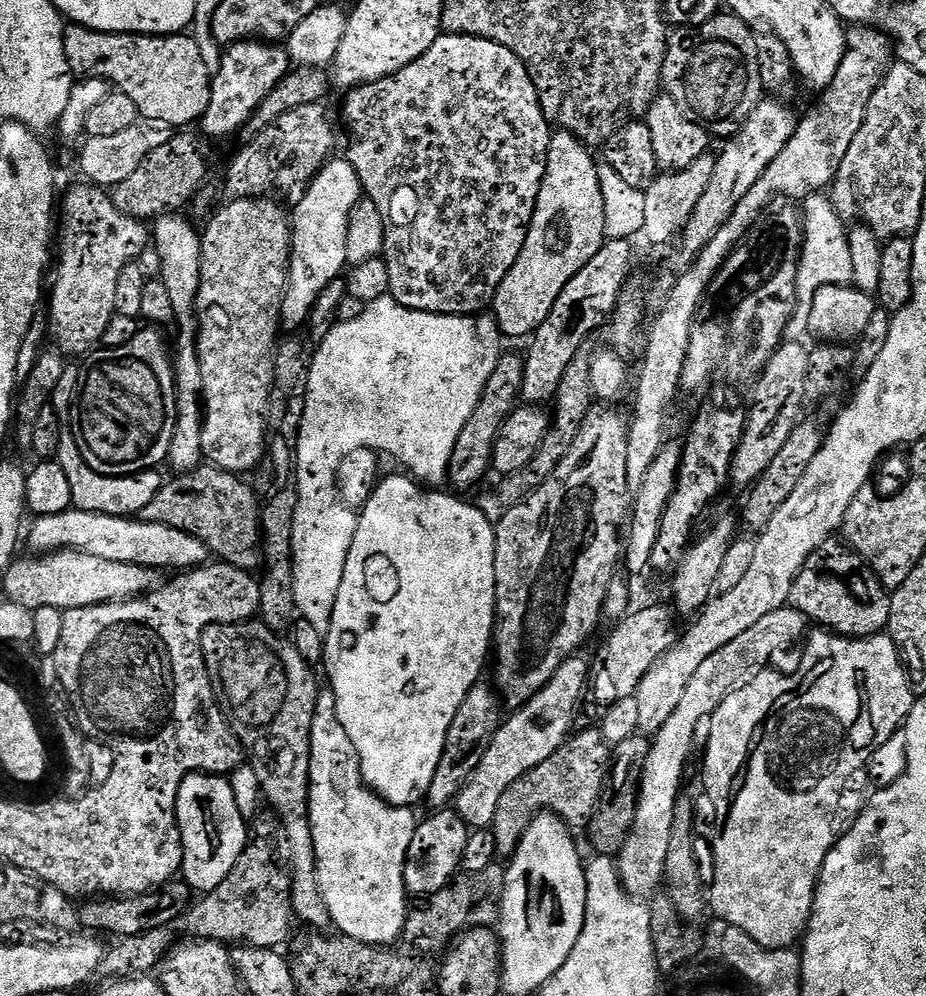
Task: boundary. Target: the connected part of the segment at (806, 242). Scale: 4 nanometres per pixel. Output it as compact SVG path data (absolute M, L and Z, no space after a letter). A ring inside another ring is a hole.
M827 195L809 196L802 204L802 243L800 264L796 267L796 294L810 298L822 286L852 284L854 266L850 263L850 246L845 221L836 213Z

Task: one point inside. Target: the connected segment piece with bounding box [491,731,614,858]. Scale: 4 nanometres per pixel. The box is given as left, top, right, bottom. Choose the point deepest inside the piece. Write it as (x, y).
(570, 782)

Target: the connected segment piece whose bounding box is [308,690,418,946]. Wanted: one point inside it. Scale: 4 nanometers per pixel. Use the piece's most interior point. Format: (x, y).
(360, 842)

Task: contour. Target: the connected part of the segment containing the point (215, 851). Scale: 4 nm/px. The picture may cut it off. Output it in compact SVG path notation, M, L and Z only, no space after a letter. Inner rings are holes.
M193 772L185 776L176 799L176 824L180 827L180 841L184 851L182 879L193 893L213 892L234 870L234 862L248 845L250 833L231 779L220 774Z

